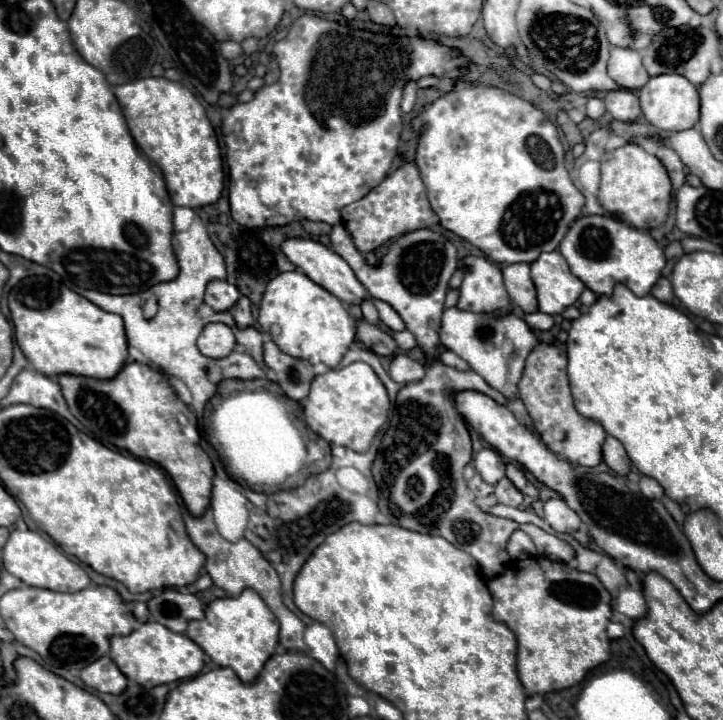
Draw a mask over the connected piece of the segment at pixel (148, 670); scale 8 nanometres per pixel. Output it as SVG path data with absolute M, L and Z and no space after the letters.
M145 622L129 636L113 636L109 658L121 668L121 672L141 684L143 688L155 688L159 684L171 684L177 680L191 678L203 668L203 650L189 640L185 634L171 632L159 622Z

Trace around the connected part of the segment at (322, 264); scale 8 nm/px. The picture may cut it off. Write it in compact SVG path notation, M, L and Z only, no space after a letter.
M291 238L291 240L285 240L285 242L281 244L281 250L283 250L285 256L287 256L297 268L301 268L315 284L323 286L327 292L331 292L333 296L337 296L343 304L361 304L361 302L367 298L367 290L365 290L365 286L357 280L357 276L353 274L351 266L349 266L337 252L333 252L333 250L327 248L327 246L323 246L321 242Z

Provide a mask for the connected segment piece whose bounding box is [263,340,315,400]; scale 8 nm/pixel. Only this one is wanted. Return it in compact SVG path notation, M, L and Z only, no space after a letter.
M271 340L263 344L263 360L265 366L277 374L277 382L289 398L301 400L309 394L309 386L315 378L315 372L307 360L283 354Z

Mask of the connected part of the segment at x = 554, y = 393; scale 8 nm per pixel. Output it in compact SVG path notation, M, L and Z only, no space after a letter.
M545 342L533 348L519 382L519 398L523 400L535 430L541 434L541 440L551 452L569 460L571 464L581 464L587 468L593 468L601 462L601 444L607 434L599 422L583 418L575 410L567 382L567 354L561 348Z

